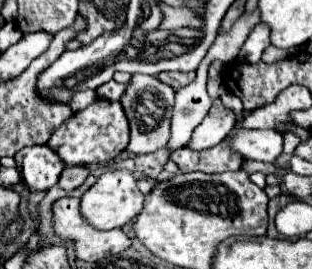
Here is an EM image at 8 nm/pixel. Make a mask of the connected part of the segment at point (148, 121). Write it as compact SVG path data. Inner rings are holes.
M135 74L131 78L131 84L125 92L125 96L121 98L121 104L127 112L127 120L131 124L131 140L127 150L133 154L151 154L159 148L163 148L169 140L169 124L171 124L171 110L173 110L173 102L175 102L175 92L163 84L161 80L153 78L153 76L145 76L145 74ZM151 94L153 98L159 98L159 112L155 116L155 110L145 108L143 104L143 96Z

